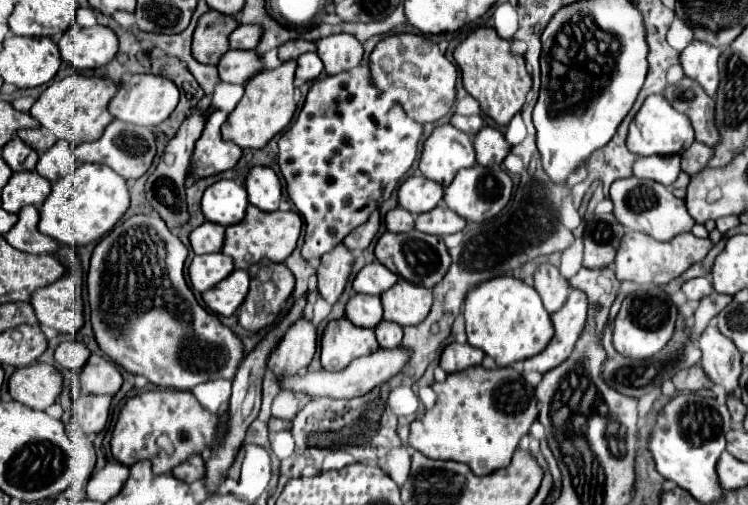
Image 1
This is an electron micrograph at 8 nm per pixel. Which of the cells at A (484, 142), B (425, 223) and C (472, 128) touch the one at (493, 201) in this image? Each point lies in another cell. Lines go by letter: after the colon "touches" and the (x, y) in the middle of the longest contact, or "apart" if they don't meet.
A: touches (488, 165)
B: touches (455, 213)
C: apart

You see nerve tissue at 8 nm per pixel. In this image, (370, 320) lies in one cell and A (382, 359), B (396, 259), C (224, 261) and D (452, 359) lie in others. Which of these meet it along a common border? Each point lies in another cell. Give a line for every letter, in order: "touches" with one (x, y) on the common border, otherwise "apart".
A: apart
B: apart
C: apart
D: apart

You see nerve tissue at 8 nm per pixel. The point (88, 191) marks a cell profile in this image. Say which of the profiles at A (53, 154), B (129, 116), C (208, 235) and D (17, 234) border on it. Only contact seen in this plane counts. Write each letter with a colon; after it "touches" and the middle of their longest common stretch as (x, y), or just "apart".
A: touches (65, 175)
B: apart
C: apart
D: touches (43, 233)

